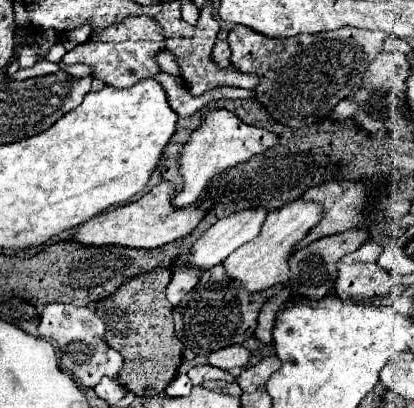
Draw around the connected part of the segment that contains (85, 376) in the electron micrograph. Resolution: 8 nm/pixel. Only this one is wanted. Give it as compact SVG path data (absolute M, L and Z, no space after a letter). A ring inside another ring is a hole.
M47 304L47 308L41 312L37 332L39 332L41 338L57 342L57 346L59 346L59 350L63 354L61 356L63 370L67 374L71 374L81 388L95 388L103 376L117 378L117 374L121 370L121 364L123 364L123 358L121 358L121 354L117 350L111 350L111 346L107 344L107 340L105 340L105 324L95 314L93 308L89 308L89 306L71 306L71 304Z

